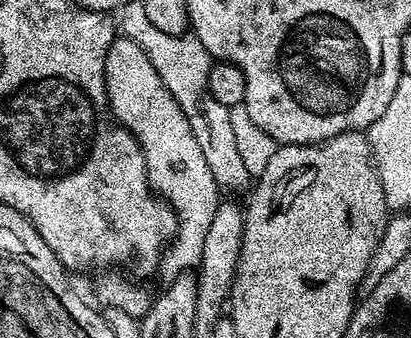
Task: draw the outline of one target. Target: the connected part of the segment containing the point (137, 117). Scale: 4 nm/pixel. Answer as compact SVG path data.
M116 37L105 56L103 75L107 105L114 121L139 139L152 191L171 205L179 221L179 232L159 261L157 271L158 277L169 283L202 263L205 235L209 224L213 224L213 212L219 207L221 191L201 152L201 144L197 144L197 136L193 136L193 128L189 128L189 120L185 120L185 112L181 112L181 104L173 100L169 88L165 88L161 76L157 76L157 68L149 64L149 56L141 52L136 42Z

